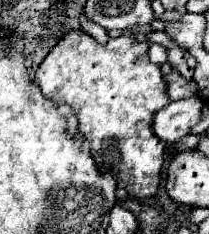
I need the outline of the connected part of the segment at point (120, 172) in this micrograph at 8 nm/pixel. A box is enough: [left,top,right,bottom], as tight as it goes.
[36,31,170,199]

